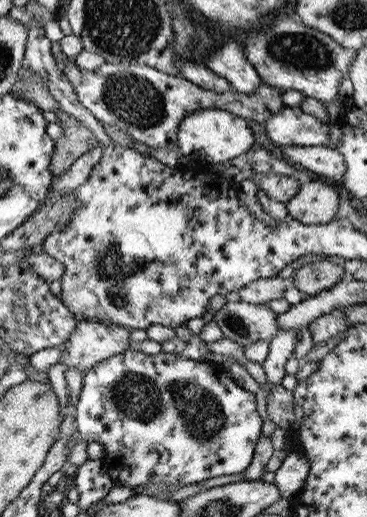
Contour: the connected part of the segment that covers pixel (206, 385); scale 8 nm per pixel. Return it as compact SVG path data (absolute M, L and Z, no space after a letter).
M126 349L93 365L82 376L75 406L74 423L87 443L103 445L104 471L114 485L128 486L133 493L146 486L170 484L170 490L199 483L215 476L239 474L250 463L261 433L261 418L255 409L255 396L239 387L217 364L191 360L183 355L147 355Z

